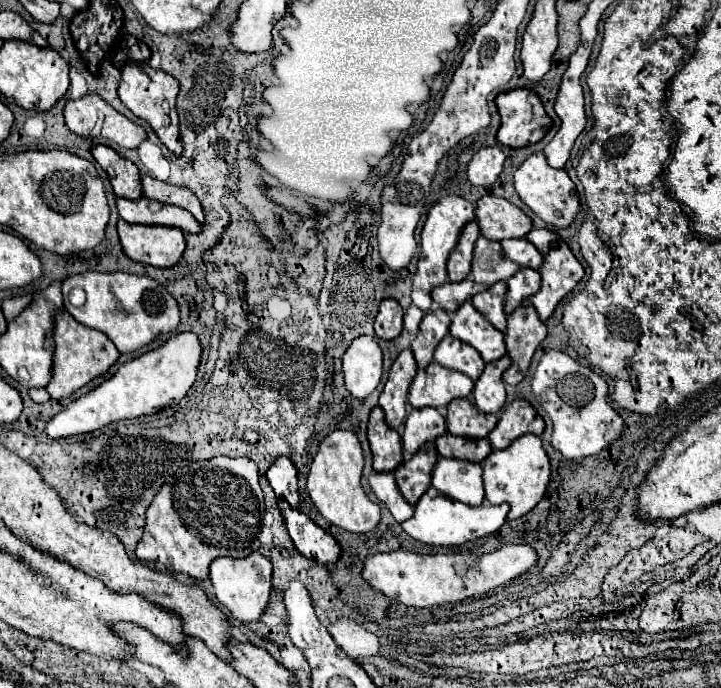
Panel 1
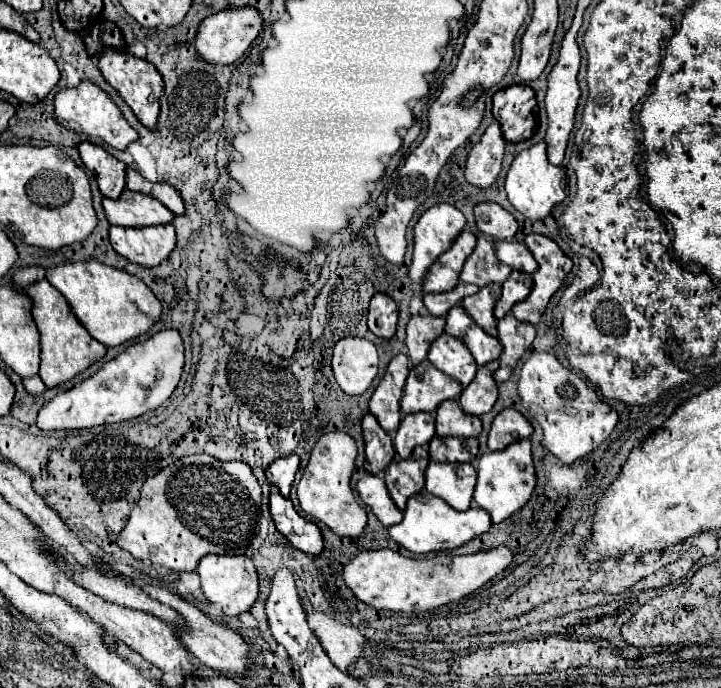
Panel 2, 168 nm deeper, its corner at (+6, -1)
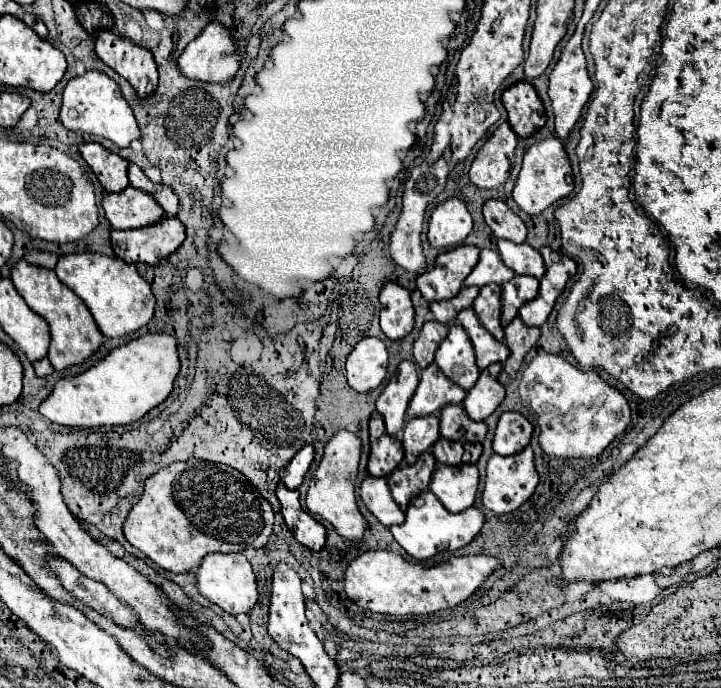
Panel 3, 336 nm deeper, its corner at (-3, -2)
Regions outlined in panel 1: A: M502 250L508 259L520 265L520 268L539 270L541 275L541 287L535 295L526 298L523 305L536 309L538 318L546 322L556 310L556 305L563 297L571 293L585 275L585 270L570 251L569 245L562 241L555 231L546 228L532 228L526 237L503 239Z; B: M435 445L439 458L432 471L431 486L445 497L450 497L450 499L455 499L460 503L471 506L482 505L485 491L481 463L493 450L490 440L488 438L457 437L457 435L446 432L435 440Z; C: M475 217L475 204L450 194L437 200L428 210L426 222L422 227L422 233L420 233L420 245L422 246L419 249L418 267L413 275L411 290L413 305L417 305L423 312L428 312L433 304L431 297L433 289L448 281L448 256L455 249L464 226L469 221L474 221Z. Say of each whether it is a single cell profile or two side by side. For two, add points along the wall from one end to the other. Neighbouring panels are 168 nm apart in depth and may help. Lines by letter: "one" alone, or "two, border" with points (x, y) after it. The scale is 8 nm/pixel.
A: two, border (524, 237), (537, 249), (542, 257), (539, 270)
B: two, border (439, 456), (471, 460), (480, 464)
C: one

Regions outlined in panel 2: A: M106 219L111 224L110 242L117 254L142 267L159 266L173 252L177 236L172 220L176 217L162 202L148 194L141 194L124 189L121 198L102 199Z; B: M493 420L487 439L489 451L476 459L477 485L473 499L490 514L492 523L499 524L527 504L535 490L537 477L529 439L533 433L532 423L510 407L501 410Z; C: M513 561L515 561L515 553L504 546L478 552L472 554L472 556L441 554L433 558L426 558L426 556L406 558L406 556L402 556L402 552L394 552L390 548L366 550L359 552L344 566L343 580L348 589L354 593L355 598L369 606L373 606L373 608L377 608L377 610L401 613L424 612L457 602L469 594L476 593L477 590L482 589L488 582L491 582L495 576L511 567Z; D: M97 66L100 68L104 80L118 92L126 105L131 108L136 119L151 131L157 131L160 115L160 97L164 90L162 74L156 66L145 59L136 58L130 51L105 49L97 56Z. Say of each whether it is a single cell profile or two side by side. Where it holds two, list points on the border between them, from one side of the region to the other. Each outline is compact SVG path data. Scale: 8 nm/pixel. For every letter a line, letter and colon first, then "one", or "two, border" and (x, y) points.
A: two, border (170, 223), (146, 225), (144, 227), (111, 225)
B: two, border (528, 438), (522, 437), (512, 441), (502, 449), (489, 451)
C: one
D: one

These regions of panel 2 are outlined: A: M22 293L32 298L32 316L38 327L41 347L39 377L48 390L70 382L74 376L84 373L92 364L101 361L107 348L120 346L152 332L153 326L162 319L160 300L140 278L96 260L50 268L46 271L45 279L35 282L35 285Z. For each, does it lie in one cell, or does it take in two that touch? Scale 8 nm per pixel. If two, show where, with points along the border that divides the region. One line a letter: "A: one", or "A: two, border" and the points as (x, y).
A: two, border (45, 278), (64, 298), (64, 301), (81, 325), (107, 347)

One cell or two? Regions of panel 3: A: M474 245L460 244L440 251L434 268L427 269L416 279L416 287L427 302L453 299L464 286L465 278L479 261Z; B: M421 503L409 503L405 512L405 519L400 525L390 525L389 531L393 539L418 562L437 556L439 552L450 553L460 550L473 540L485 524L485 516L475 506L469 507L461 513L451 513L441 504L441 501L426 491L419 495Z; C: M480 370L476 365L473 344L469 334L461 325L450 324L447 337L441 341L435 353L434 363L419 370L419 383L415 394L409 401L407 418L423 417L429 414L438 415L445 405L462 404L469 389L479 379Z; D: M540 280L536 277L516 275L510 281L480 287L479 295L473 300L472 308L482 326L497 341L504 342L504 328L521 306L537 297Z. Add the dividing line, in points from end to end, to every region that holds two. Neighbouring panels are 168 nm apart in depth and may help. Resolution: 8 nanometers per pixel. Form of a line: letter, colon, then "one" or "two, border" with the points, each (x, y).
A: one
B: one
C: two, border (434, 361), (442, 372), (466, 392)
D: two, border (500, 286), (499, 322), (504, 327)

